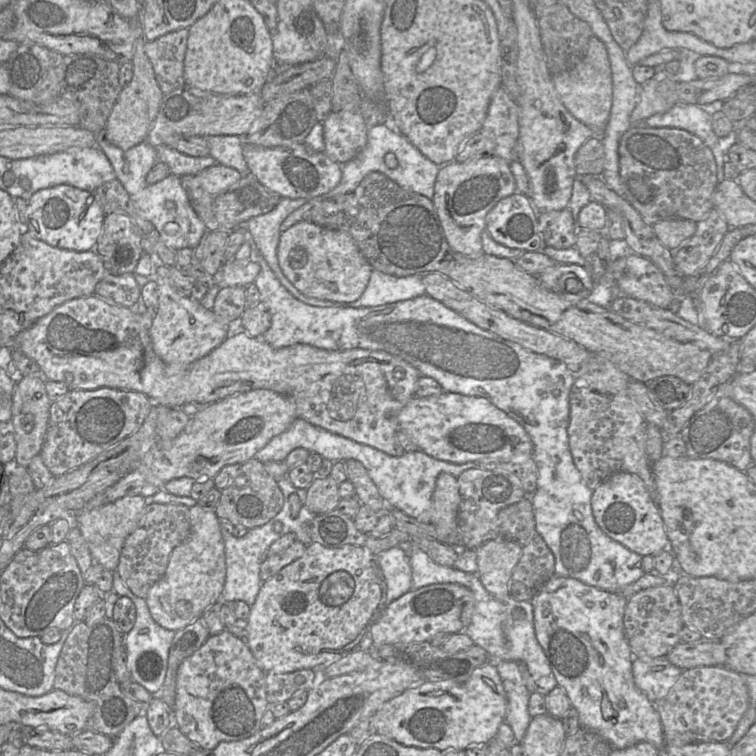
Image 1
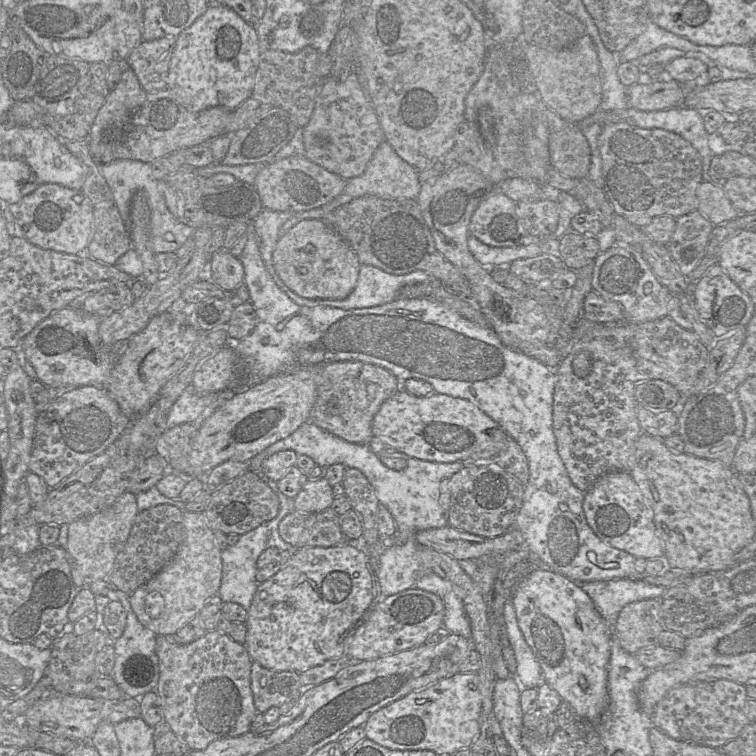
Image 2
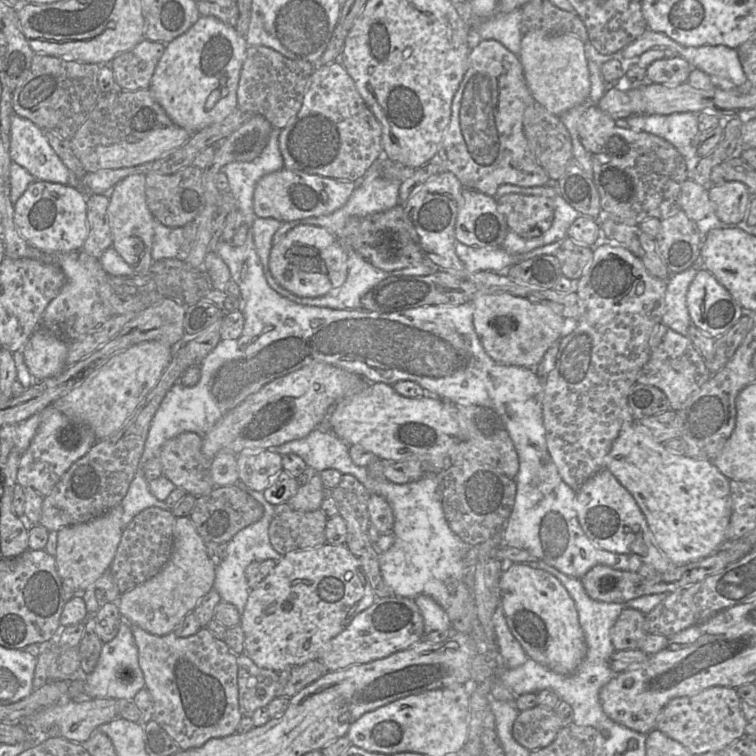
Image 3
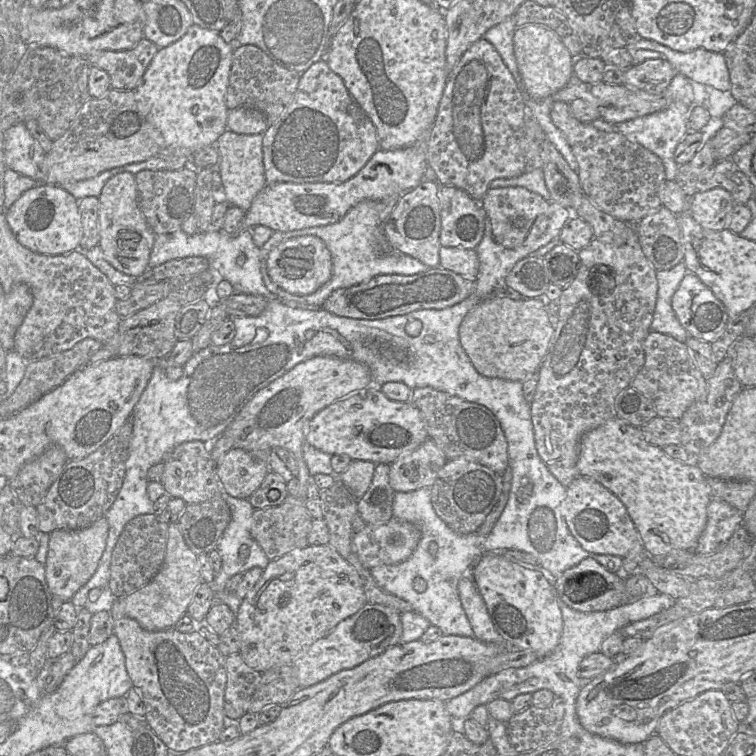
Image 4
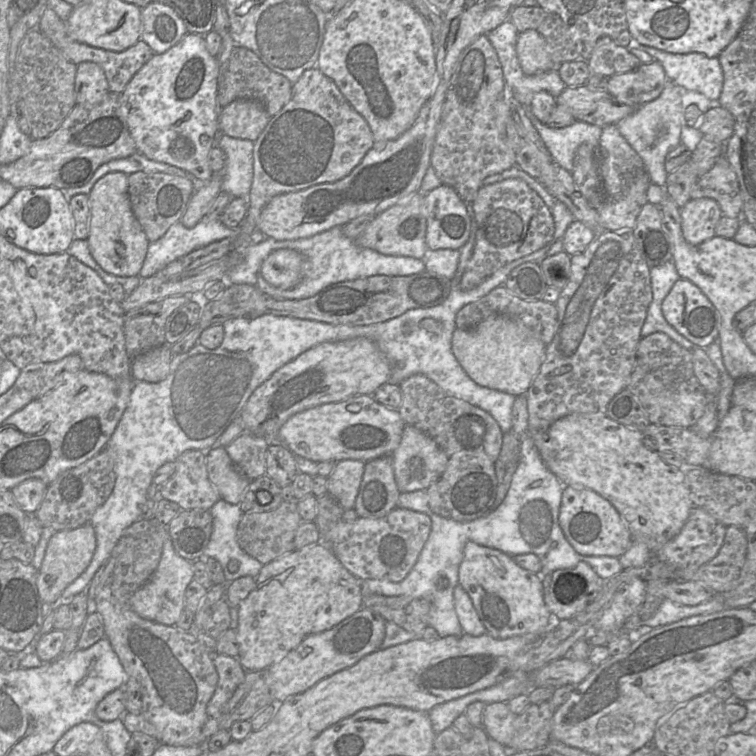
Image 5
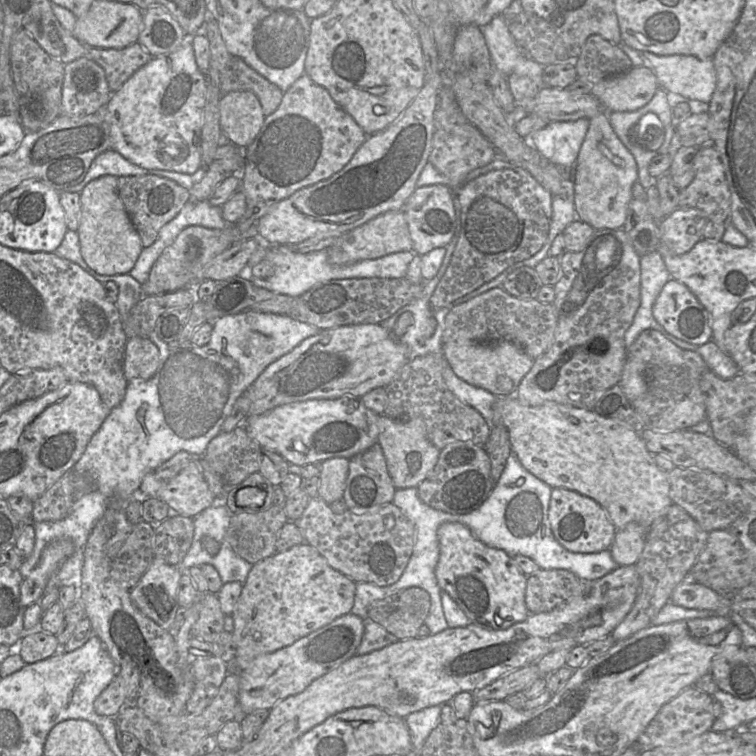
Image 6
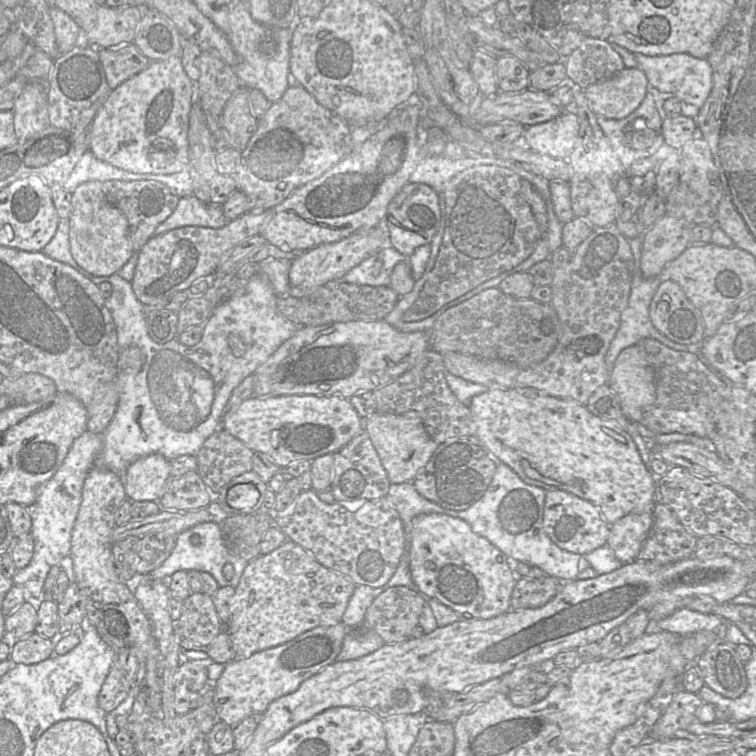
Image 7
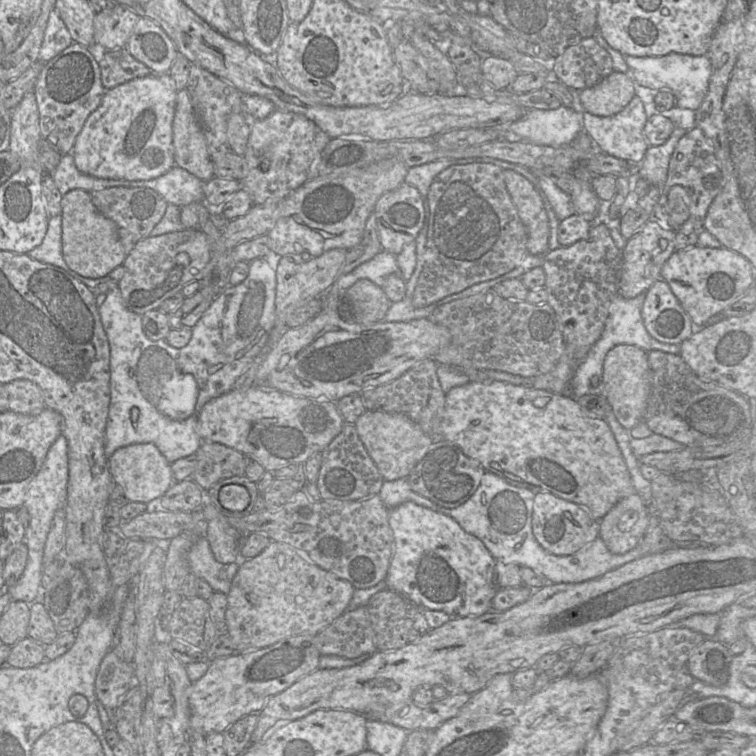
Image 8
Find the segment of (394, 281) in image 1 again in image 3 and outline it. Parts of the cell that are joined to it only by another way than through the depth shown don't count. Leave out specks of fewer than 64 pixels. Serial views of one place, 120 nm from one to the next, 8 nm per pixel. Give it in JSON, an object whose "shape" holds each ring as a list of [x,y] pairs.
{"shape":[[[346,249],[347,278],[342,286],[324,296],[304,298],[312,307],[325,307],[335,310],[355,310],[361,308],[361,298],[370,289],[389,276],[426,276],[433,271],[429,266],[417,265],[392,272],[385,272],[366,261],[357,252]]]}

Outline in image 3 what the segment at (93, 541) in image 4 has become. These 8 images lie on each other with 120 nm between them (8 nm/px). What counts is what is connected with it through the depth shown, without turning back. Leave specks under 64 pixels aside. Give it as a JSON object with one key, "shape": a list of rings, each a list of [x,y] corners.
{"shape":[[[118,504],[105,514],[86,523],[65,526],[57,531],[57,548],[54,557],[62,586],[69,586],[76,594],[82,593],[109,569],[124,530],[122,514],[123,508]]]}

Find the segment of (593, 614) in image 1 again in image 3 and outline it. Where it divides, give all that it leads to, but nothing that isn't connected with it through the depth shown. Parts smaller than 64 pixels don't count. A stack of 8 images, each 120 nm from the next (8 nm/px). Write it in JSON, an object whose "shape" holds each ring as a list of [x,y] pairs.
{"shape":[[[507,564],[503,565],[499,586],[500,604],[510,631],[530,658],[556,673],[573,673],[587,653],[574,600],[551,573],[529,564]]]}

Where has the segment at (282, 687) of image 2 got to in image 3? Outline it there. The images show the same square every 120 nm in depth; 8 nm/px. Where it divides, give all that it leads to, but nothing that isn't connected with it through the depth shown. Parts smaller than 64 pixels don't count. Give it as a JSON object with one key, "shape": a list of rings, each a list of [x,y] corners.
{"shape":[[[245,653],[237,656],[239,708],[244,717],[252,717],[254,712],[274,700],[279,689],[279,673],[257,666]]]}

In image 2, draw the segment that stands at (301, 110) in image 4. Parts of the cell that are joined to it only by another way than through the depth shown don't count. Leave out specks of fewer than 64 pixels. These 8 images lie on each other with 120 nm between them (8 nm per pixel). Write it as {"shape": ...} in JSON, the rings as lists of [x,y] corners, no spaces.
{"shape":[[[356,72],[346,80],[324,78],[309,122],[302,128],[304,157],[344,180],[361,176],[374,153],[385,140],[372,102]]]}

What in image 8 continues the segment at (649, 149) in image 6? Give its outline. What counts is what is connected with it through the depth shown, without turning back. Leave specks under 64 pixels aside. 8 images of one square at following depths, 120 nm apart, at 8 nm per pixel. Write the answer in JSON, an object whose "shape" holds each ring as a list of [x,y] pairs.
{"shape":[[[634,96],[623,110],[612,116],[597,116],[583,112],[582,126],[600,152],[632,163],[641,163],[650,147],[643,134],[648,118],[642,100]]]}

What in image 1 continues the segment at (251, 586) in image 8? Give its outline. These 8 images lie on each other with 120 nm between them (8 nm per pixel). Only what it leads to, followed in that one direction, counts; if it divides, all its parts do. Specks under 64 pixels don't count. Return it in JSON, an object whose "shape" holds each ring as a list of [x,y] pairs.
{"shape":[[[312,542],[304,554],[264,581],[251,606],[246,643],[258,666],[266,673],[290,673],[301,669],[321,669],[360,646],[373,650],[369,631],[386,609],[386,585],[376,556],[354,545],[327,548]]]}

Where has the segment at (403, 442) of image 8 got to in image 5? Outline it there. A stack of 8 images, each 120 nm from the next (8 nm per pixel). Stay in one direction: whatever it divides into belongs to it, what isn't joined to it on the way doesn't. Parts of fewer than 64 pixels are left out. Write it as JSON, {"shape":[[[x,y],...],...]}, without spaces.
{"shape":[[[405,425],[399,446],[391,457],[400,493],[427,490],[442,475],[449,458],[428,435],[411,425]]]}

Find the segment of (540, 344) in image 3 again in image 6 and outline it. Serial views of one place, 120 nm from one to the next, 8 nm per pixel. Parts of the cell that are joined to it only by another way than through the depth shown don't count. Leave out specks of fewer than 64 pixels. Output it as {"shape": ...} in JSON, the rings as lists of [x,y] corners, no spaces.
{"shape":[[[509,341],[472,344],[448,342],[443,344],[442,351],[453,372],[460,379],[473,386],[486,389],[497,397],[516,392],[519,383],[534,362],[534,359],[520,347]]]}

